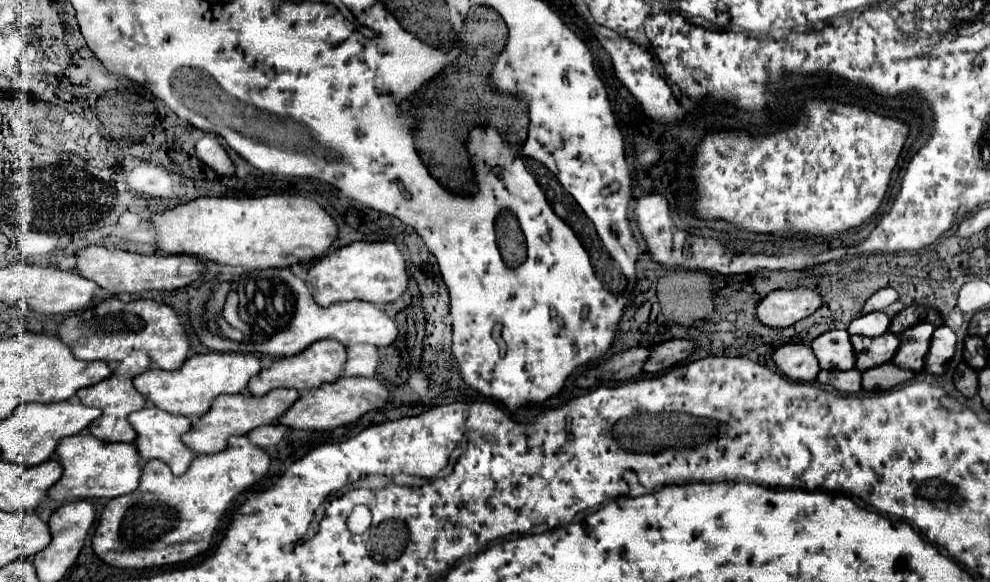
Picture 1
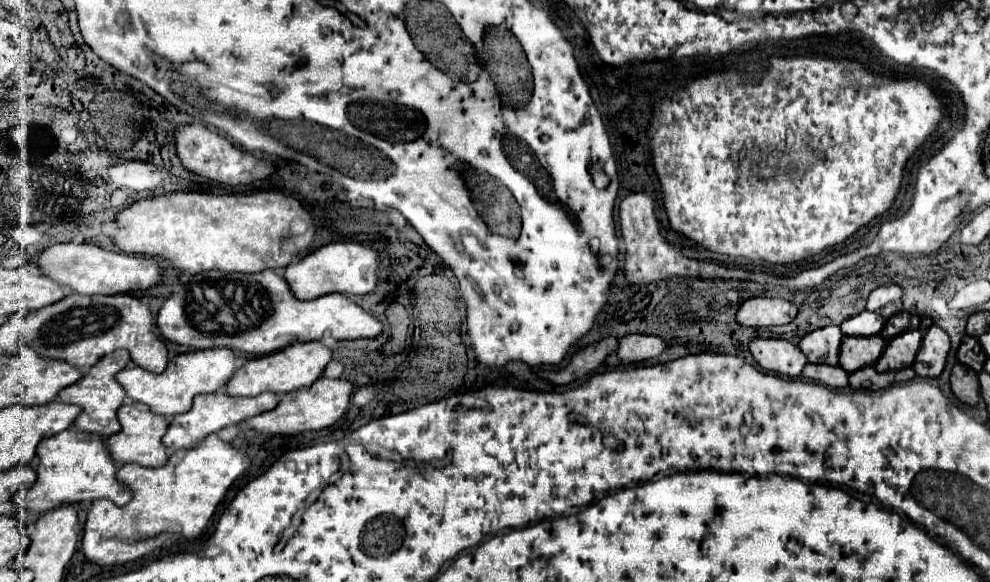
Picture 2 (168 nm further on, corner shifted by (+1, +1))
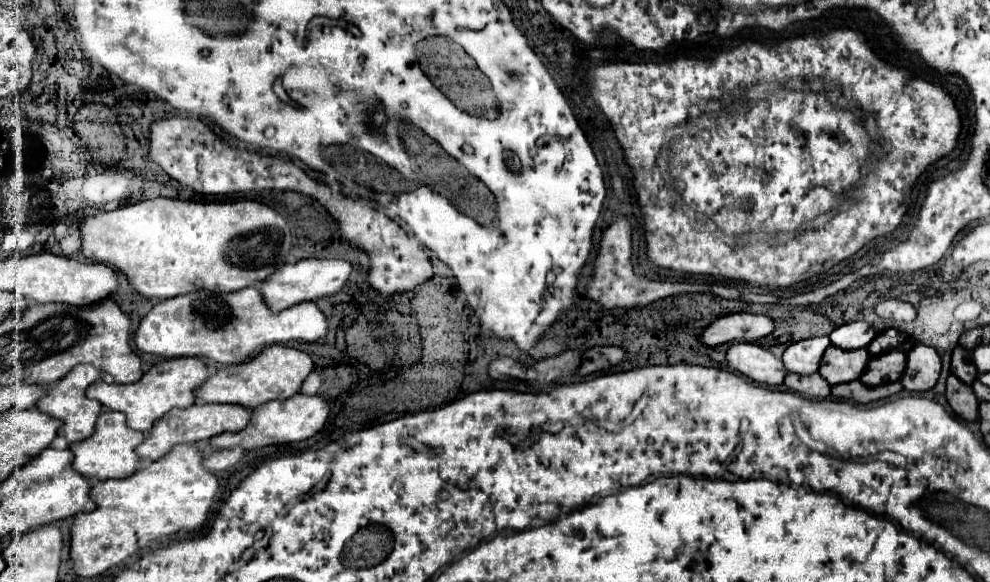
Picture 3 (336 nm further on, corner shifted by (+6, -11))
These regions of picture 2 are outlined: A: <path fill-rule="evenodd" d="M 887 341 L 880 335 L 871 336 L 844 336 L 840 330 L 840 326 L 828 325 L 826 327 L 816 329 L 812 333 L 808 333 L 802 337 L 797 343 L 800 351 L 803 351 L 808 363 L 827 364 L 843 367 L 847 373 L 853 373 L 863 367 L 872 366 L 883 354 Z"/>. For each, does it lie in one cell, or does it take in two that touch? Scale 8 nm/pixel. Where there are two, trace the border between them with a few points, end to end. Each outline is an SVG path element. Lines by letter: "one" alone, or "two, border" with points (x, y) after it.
A: two, border (844, 336), (839, 343), (838, 365)

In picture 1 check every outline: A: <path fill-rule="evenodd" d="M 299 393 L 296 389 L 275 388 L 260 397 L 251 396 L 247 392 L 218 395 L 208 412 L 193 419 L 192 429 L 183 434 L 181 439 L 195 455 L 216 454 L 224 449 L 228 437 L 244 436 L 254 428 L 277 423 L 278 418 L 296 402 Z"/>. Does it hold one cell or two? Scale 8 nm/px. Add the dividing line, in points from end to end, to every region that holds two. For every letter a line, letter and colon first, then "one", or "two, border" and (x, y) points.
A: one

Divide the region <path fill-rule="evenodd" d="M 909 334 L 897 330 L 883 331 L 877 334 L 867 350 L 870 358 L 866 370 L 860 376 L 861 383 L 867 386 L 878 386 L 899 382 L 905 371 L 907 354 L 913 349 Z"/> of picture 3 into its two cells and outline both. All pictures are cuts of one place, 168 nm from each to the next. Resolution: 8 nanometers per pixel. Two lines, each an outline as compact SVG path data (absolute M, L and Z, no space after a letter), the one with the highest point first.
M883 329L877 334L877 338L874 338L873 342L869 344L867 350L873 356L881 356L881 354L897 350L907 355L913 349L912 341L908 337L909 334L899 333L897 330Z
M899 350L881 354L881 356L870 355L866 370L863 371L859 381L867 386L899 382L906 363L907 356Z

